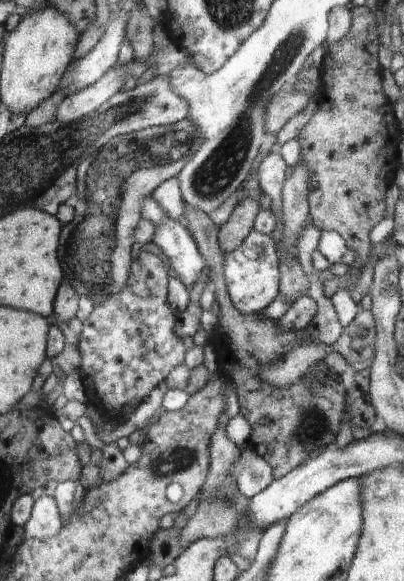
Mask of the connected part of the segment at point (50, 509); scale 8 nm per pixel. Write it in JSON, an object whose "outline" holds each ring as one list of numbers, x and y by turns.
{"outline":[[43,494,36,500,31,520,26,524,26,536,47,540,61,534,66,527,58,500]]}

